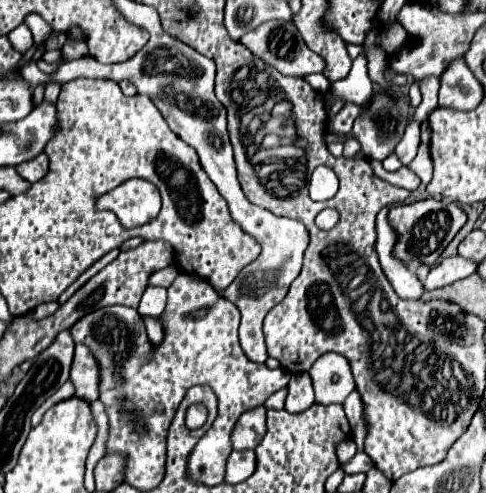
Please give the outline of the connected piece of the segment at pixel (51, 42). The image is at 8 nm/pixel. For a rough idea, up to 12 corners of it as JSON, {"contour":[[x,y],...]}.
{"contour":[[52,32],[44,44],[46,50],[61,49],[67,34]]}

